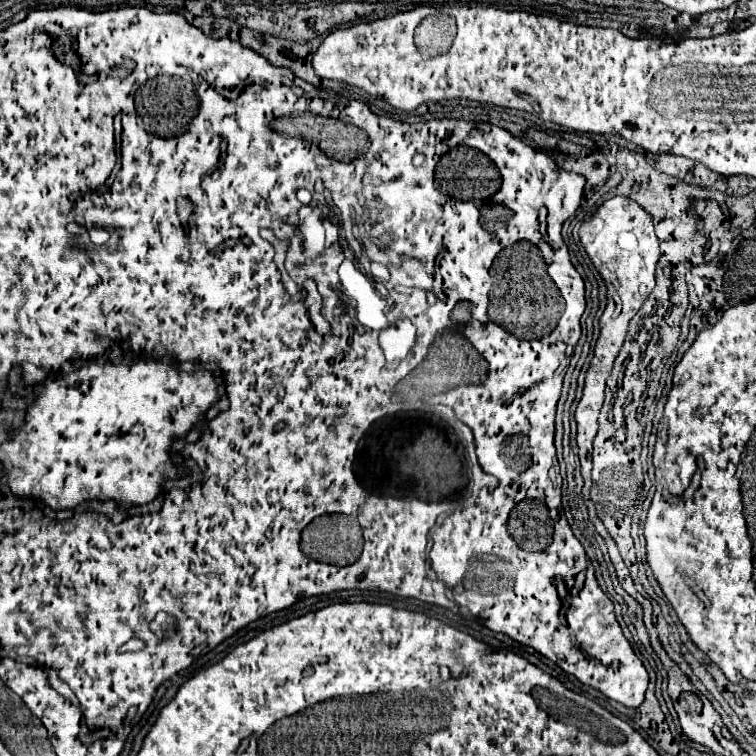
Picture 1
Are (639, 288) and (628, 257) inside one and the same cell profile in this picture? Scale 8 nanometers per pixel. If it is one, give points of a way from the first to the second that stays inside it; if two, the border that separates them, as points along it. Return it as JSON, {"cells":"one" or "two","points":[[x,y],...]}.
{"cells":"one","points":[[631,275]]}

